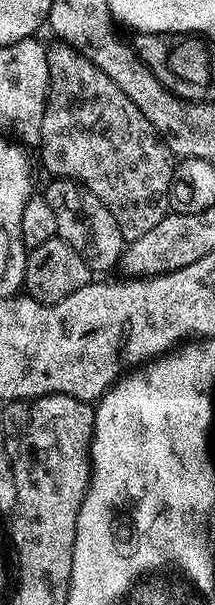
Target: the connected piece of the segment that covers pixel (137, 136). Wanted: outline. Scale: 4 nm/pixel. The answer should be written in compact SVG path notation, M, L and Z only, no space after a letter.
M63 42L49 43L47 49L48 105L44 111L40 135L38 137L38 145L40 144L40 160L44 163L45 170L49 172L47 174L49 177L73 180L84 188L91 190L94 194L94 198L98 198L110 211L110 214L113 215L114 220L118 224L118 228L122 232L125 243L132 243L138 238L142 238L151 227L156 226L170 210L168 189L172 186L172 177L174 175L174 157L172 151L168 149L164 139L156 133L154 126L150 122L146 122L146 114L142 114L142 110L138 110L138 106L134 106L134 102L130 102L130 98L126 98L126 94L122 94L122 90L118 90L118 86L114 86L114 82L110 82L110 78L106 78L106 74L102 74L102 70L98 70L98 66L94 66L92 60L87 60L81 52L74 50L69 44Z

